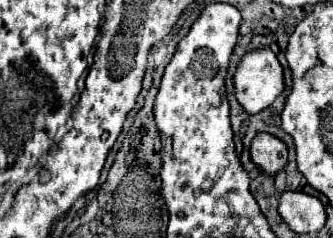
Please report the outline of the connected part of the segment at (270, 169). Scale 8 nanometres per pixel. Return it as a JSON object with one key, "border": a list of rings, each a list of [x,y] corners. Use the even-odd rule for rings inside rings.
{"border":[[[257,133],[251,143],[253,163],[257,163],[269,175],[275,175],[285,167],[287,155],[287,145],[271,133]]]}

